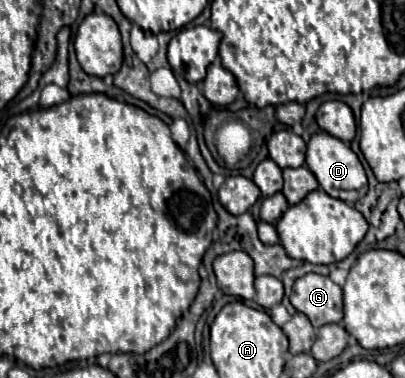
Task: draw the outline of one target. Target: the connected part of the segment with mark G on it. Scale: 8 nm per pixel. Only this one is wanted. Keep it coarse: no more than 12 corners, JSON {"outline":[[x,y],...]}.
{"outline":[[330,277],[296,279],[290,303],[314,329],[342,321],[342,289]]}

